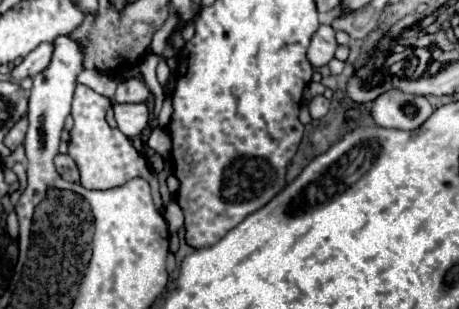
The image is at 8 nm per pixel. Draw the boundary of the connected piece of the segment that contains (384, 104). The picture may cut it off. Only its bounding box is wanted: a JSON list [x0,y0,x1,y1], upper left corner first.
[372,89,434,131]

